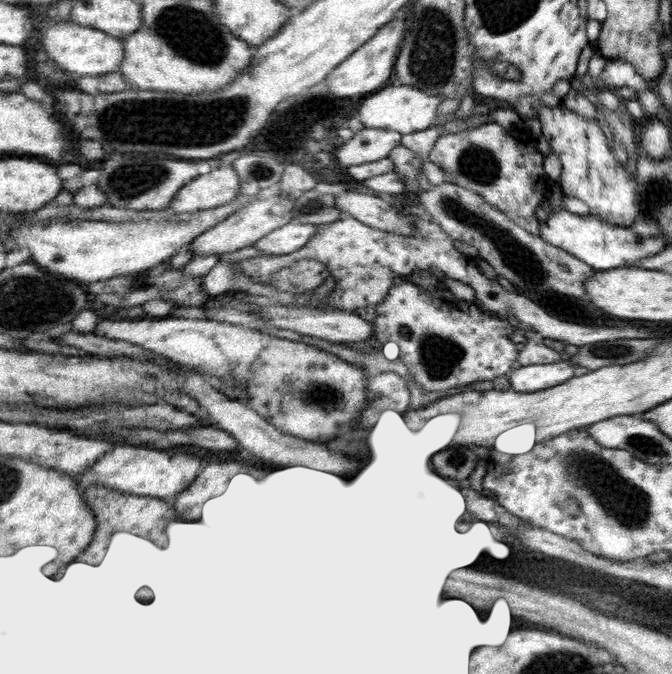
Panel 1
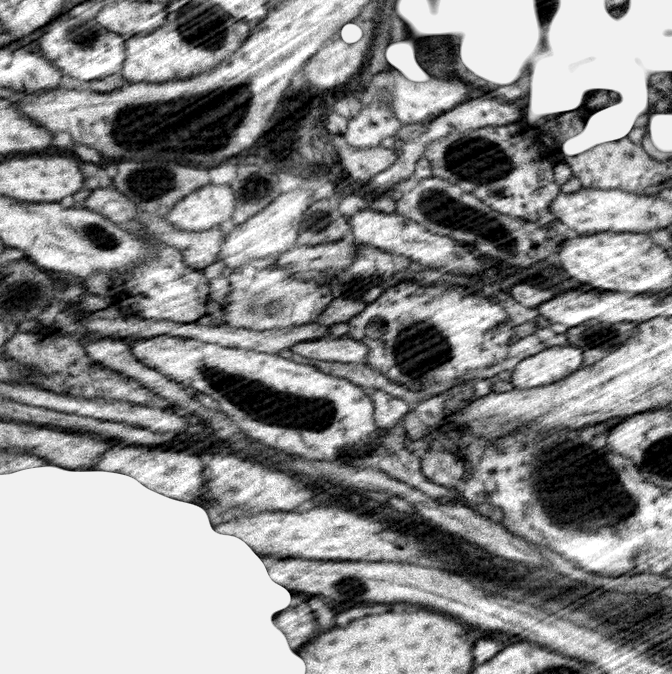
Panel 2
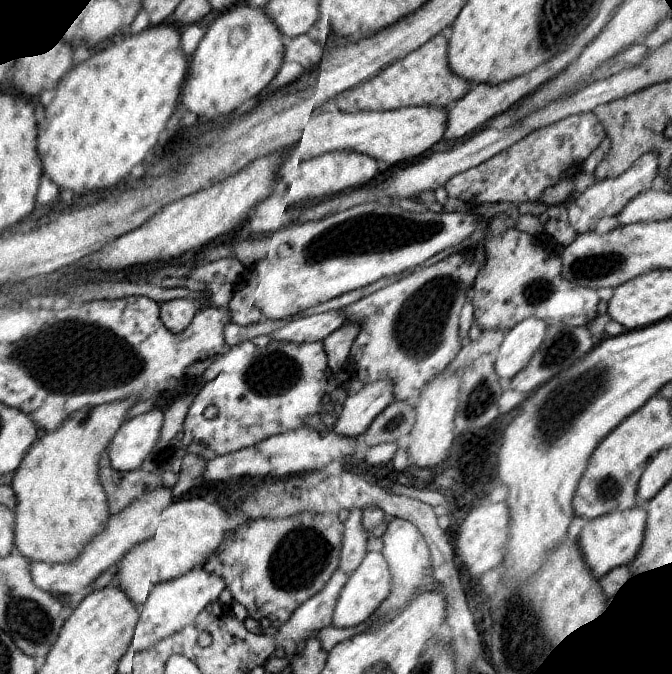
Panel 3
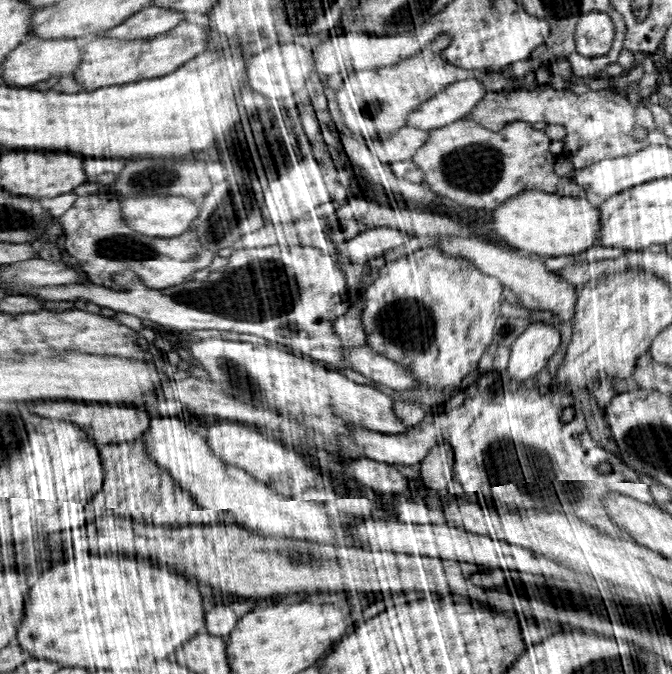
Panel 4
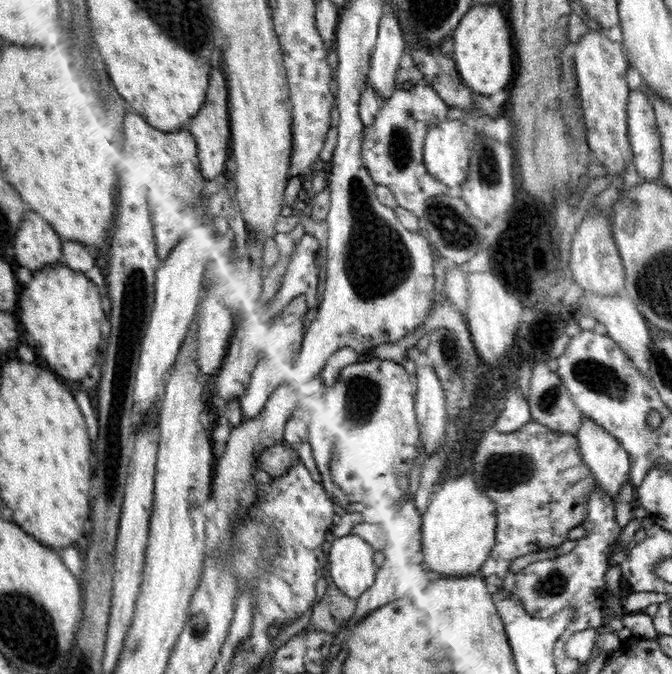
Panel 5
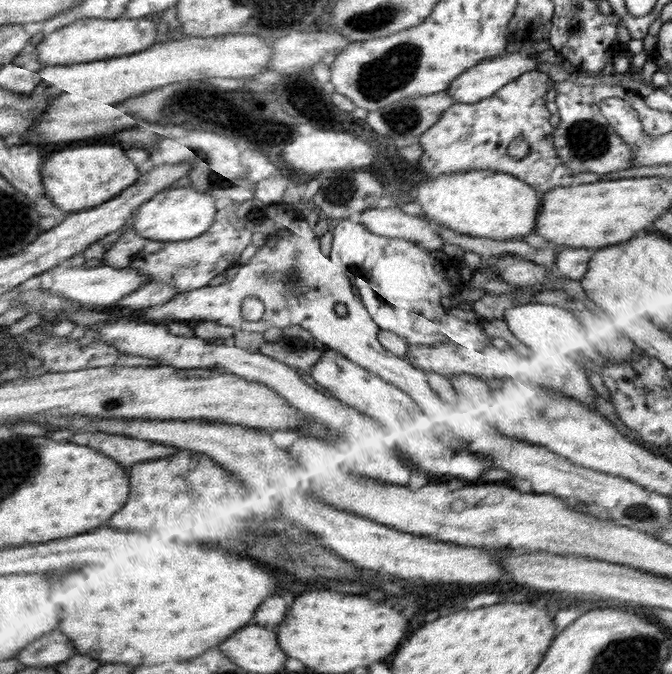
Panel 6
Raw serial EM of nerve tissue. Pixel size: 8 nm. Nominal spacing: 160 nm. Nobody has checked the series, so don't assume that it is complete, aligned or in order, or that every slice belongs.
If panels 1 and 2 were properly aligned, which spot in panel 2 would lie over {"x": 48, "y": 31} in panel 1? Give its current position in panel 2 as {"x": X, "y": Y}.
{"x": 68, "y": 42}

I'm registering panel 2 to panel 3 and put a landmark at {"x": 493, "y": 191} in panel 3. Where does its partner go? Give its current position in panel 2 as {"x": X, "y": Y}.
{"x": 125, "y": 364}

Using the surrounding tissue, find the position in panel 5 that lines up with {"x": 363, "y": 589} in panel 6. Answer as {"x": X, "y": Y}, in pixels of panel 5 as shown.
{"x": 113, "y": 351}

